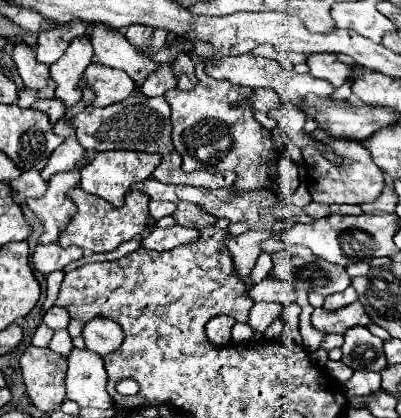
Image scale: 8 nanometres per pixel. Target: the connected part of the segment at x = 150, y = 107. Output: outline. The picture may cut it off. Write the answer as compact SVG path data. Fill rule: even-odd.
M137 92L137 96L129 96L129 100L123 100L121 104L113 104L113 108L95 108L89 106L85 112L77 114L71 124L75 126L77 140L85 150L143 150L143 152L157 152L163 156L161 164L155 168L155 180L165 184L191 184L191 186L203 186L203 188L227 188L233 184L235 176L233 172L225 172L221 176L213 176L211 172L203 172L201 176L195 176L195 172L181 170L181 156L173 148L171 142L171 108L161 98L147 98Z

